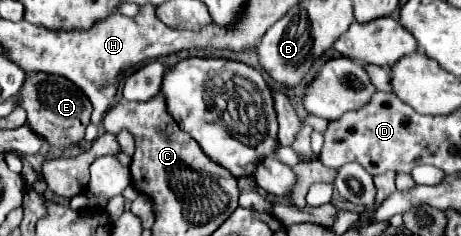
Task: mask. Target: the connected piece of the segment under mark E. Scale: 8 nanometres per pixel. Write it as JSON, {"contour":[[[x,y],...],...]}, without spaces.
{"contour":[[[32,73],[26,77],[24,89],[20,89],[18,95],[18,107],[28,113],[28,127],[34,133],[40,133],[40,137],[44,137],[44,141],[52,147],[78,145],[84,139],[84,131],[92,115],[92,103],[80,87],[76,87],[66,77],[48,73]]]}

